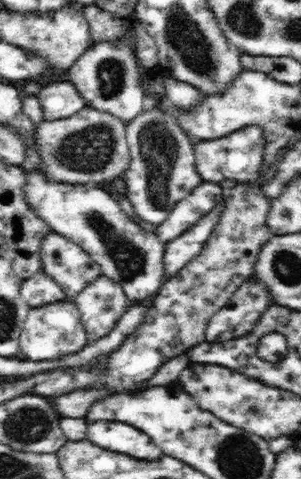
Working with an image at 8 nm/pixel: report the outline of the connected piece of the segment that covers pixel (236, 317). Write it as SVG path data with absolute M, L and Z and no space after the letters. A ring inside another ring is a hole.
M251 276L238 287L234 295L229 299L229 302L210 318L210 321L207 323L204 340L208 343L223 344L246 335L254 329L260 316L272 304L276 303L271 301L270 292L259 281L255 281L255 277Z

